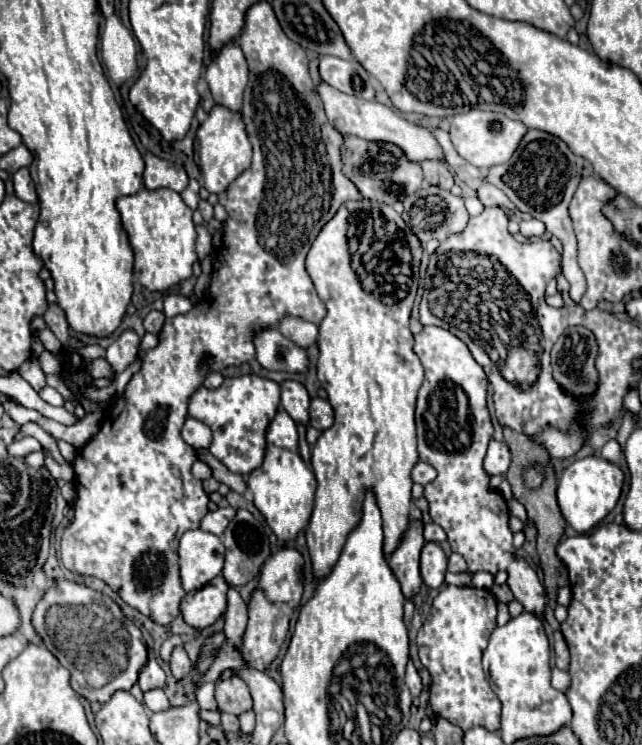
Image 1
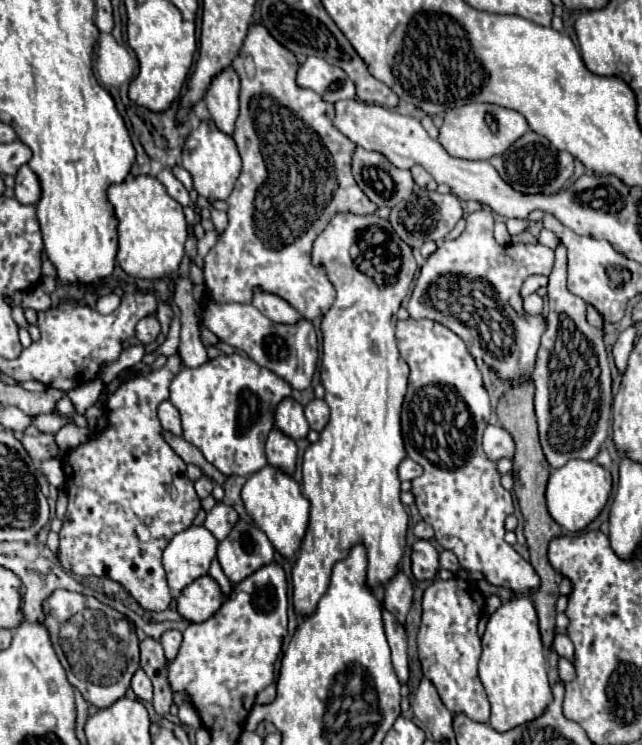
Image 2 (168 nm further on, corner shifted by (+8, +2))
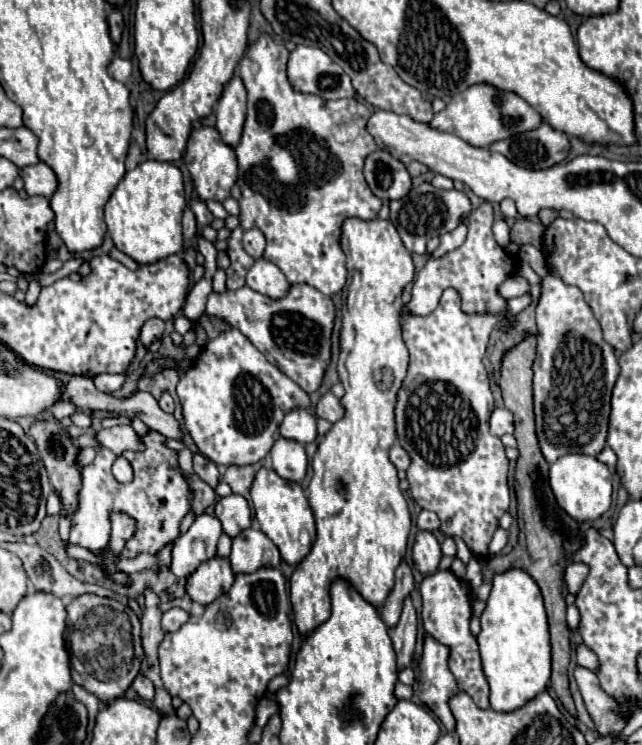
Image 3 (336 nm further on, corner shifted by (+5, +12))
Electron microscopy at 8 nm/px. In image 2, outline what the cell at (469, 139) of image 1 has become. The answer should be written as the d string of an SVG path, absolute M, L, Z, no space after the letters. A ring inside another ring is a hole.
M465 104L453 108L445 114L445 122L439 128L441 146L455 158L465 160L489 160L497 154L503 154L517 138L529 130L529 124L523 114L497 106L497 104Z

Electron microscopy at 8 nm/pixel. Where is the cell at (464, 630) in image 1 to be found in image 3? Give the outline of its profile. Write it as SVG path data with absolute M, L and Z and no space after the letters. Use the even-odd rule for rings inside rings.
M450 568L438 570L434 574L424 576L420 584L420 592L424 598L424 610L422 610L422 622L424 630L428 636L432 636L436 642L444 644L450 650L448 656L448 668L456 678L458 690L466 692L478 708L488 708L488 682L482 672L482 662L480 662L480 650L476 636L470 632L470 618L472 618L472 588L466 580L456 578Z

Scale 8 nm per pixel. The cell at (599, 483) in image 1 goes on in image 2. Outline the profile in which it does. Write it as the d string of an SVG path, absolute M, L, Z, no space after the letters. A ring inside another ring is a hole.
M569 460L549 476L547 484L547 508L553 520L567 532L579 532L591 524L609 500L611 472L591 460Z

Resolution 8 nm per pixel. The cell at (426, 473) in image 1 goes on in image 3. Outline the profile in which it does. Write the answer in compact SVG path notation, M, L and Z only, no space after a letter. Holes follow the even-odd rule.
M394 444L394 446L390 448L390 460L392 460L392 464L394 464L398 470L406 470L406 468L410 466L410 462L412 462L410 454L408 454L400 444Z

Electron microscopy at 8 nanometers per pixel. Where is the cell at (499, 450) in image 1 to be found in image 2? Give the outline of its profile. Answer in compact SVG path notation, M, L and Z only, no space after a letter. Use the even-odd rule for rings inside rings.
M489 424L483 436L483 450L491 460L501 460L503 456L511 458L515 454L513 436L503 426Z

